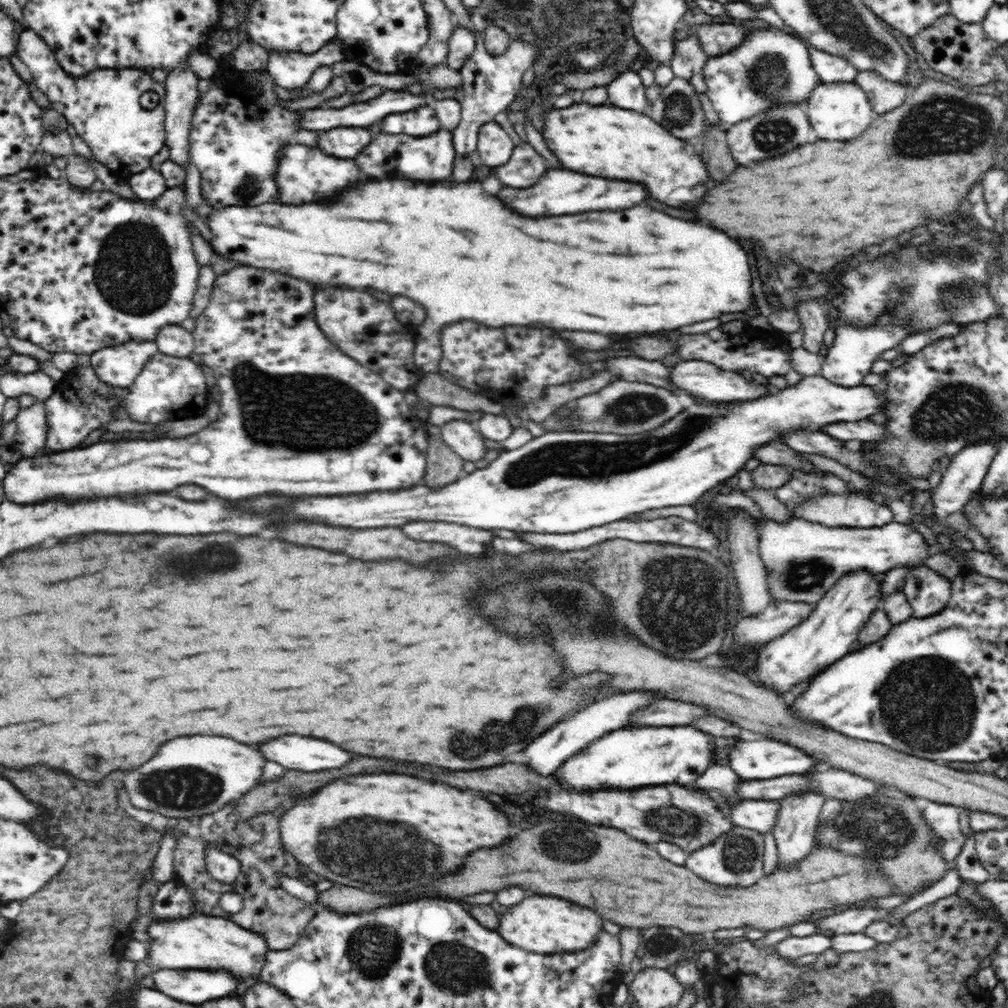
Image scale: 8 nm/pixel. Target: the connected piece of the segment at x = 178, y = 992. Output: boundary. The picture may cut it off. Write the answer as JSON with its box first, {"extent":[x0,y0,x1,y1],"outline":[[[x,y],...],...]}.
{"extent":[150,969,242,1006],"outline":[[[158,969],[150,974],[155,989],[183,1003],[199,1006],[202,1002],[242,992],[242,982],[227,970]]]}

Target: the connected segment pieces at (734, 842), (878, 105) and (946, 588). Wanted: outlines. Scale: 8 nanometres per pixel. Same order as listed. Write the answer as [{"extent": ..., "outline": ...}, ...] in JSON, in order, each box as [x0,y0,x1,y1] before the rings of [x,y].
[{"extent":[686,827,764,886],"outline":[[[734,827],[712,842],[689,853],[686,866],[712,884],[722,886],[752,886],[764,878],[764,834],[748,828]]]},{"extent":[854,71,907,114],"outline":[[[859,71],[854,79],[866,93],[869,103],[878,114],[894,110],[907,97],[907,89],[899,82],[886,80],[882,75],[870,71]]]},{"extent":[902,564,951,618],"outline":[[[922,564],[906,576],[902,591],[913,608],[913,616],[926,618],[946,608],[951,595],[951,581]]]}]

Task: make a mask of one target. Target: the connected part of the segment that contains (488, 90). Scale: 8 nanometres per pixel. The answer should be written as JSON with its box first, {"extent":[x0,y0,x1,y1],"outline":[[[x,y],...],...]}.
{"extent":[451,30,540,156],"outline":[[[484,30],[475,31],[476,44],[469,59],[464,61],[461,74],[463,98],[461,98],[461,120],[458,126],[451,130],[456,156],[466,156],[477,150],[477,136],[480,126],[486,121],[494,121],[494,116],[502,112],[515,99],[522,87],[522,77],[526,70],[532,68],[540,54],[540,49],[533,44],[514,40],[506,52],[501,55],[490,54],[484,46]]]}

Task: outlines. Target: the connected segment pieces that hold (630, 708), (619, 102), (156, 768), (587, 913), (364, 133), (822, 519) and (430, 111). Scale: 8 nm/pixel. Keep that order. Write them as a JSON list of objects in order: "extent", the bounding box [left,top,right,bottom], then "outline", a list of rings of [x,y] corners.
[{"extent":[522,692,662,776],"outline":[[[630,692],[630,694],[618,694],[618,696],[610,696],[604,698],[600,702],[590,704],[588,708],[580,710],[578,714],[574,714],[570,720],[558,722],[554,724],[548,732],[544,732],[542,736],[534,738],[522,752],[524,756],[524,764],[530,766],[532,770],[542,774],[542,776],[550,776],[555,774],[556,768],[560,766],[564,760],[568,760],[570,756],[574,756],[576,752],[580,752],[582,748],[586,748],[586,744],[590,744],[592,740],[602,738],[604,734],[612,732],[618,728],[624,728],[624,724],[628,724],[632,718],[632,712],[640,712],[636,710],[638,706],[644,704],[652,704],[654,698],[662,698],[656,694],[642,694],[642,692]]]},{"extent":[605,71,648,113],"outline":[[[623,71],[614,80],[605,85],[608,91],[606,105],[630,109],[638,113],[648,113],[644,94],[645,86],[636,71]]]},{"extent":[124,736,266,819],"outline":[[[186,736],[166,742],[158,756],[142,764],[142,768],[130,770],[124,778],[124,787],[130,794],[133,806],[141,810],[156,812],[172,819],[204,818],[237,801],[256,787],[262,778],[264,764],[266,760],[260,750],[254,750],[252,746],[240,744],[226,736]]]},{"extent":[498,896,604,954],"outline":[[[530,896],[502,914],[498,932],[502,932],[502,938],[508,940],[508,943],[520,947],[525,952],[566,954],[594,946],[603,928],[604,920],[588,908],[574,906],[554,896]]]},{"extent":[316,127,373,159],"outline":[[[338,127],[320,131],[316,147],[330,156],[354,159],[372,142],[373,137],[367,127]]]},{"extent":[797,493,893,527],"outline":[[[866,493],[820,494],[804,500],[797,516],[810,522],[830,527],[881,527],[893,521],[893,512],[882,504],[870,500]]]},{"extent":[379,105,441,137],"outline":[[[428,105],[408,112],[389,114],[379,123],[382,133],[411,137],[425,137],[441,129],[436,111]]]}]

